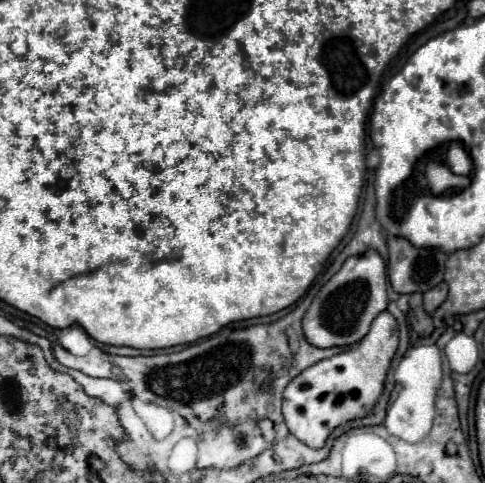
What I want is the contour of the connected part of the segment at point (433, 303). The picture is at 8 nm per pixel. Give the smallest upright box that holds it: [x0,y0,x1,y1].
[424,281,448,313]

